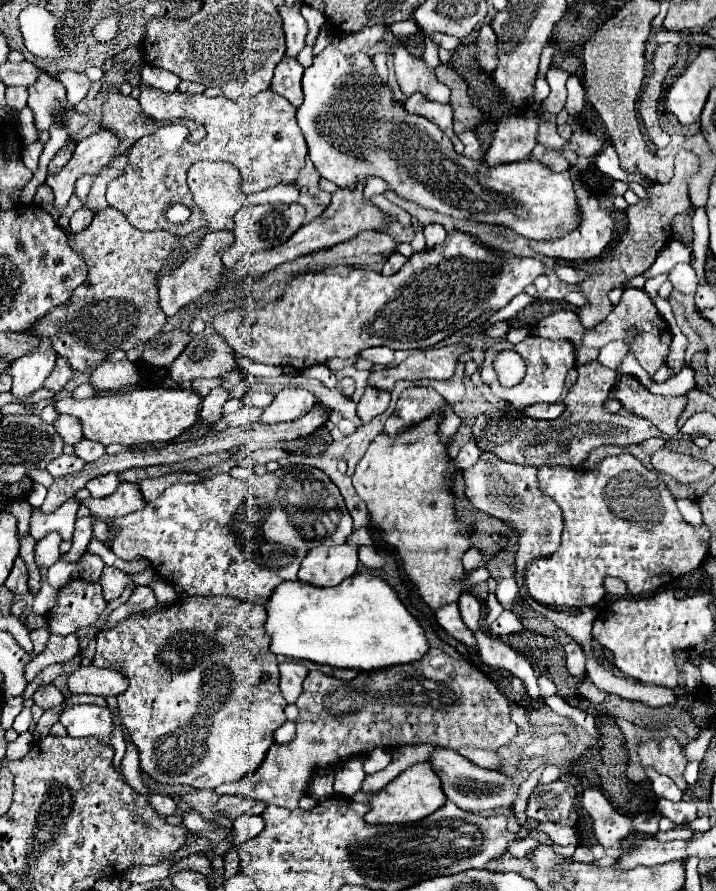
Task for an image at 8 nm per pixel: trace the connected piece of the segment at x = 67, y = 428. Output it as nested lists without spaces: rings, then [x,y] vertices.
[[[58,415],[58,419],[52,425],[58,431],[58,435],[62,437],[62,441],[68,443],[68,445],[74,445],[84,437],[80,421],[72,415]]]

